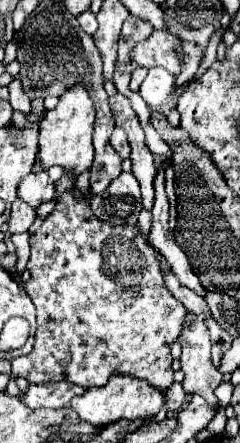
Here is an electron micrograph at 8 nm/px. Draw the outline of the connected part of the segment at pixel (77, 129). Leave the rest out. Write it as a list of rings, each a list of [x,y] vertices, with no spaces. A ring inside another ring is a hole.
[[[83,85],[71,87],[65,95],[61,95],[59,105],[45,113],[39,129],[39,163],[43,169],[53,165],[63,167],[73,179],[83,171],[91,169],[93,163],[93,123],[95,123],[95,109],[93,101],[89,99]]]

